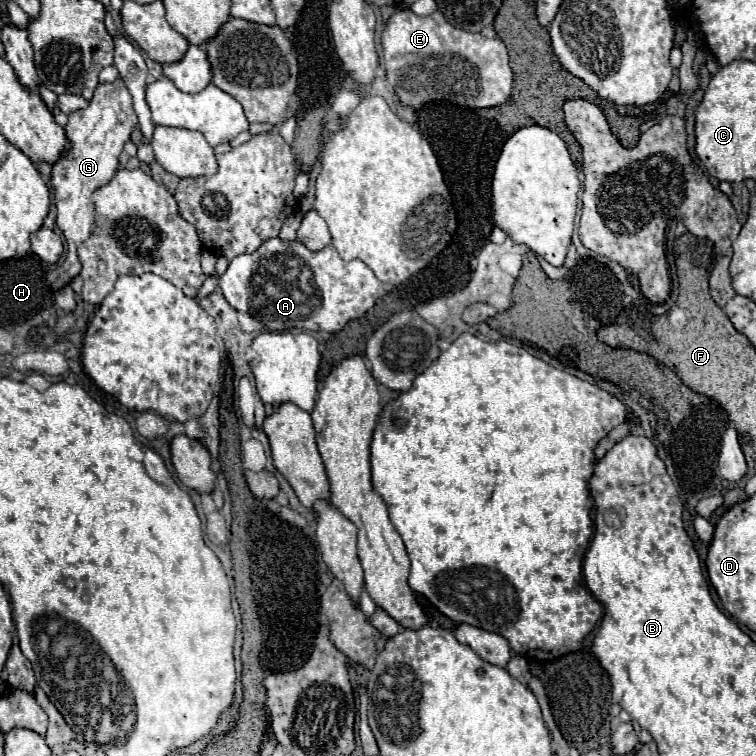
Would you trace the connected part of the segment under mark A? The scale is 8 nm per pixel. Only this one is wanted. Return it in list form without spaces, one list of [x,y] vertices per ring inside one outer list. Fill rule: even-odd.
[[[280,238],[264,242],[254,254],[236,256],[218,286],[232,308],[248,312],[266,328],[278,332],[288,328],[338,332],[350,320],[364,316],[386,294],[384,284],[362,260],[344,262],[332,246],[310,252],[298,240],[284,242]],[[308,268],[312,272],[310,280]]]

